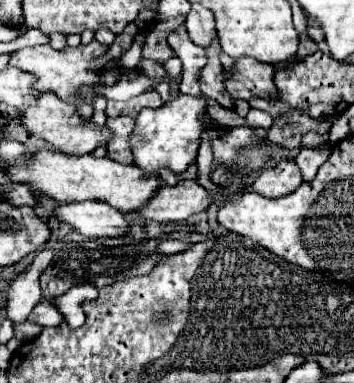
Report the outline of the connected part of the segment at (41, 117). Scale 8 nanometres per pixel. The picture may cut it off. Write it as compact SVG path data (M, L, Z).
M39 93L37 103L31 105L23 115L19 115L19 123L27 129L29 135L45 139L67 155L91 153L101 143L107 143L111 137L111 131L107 127L97 127L93 121L85 121L85 125L81 125L81 121L73 117L73 105L61 101L59 97L53 97L53 93Z

